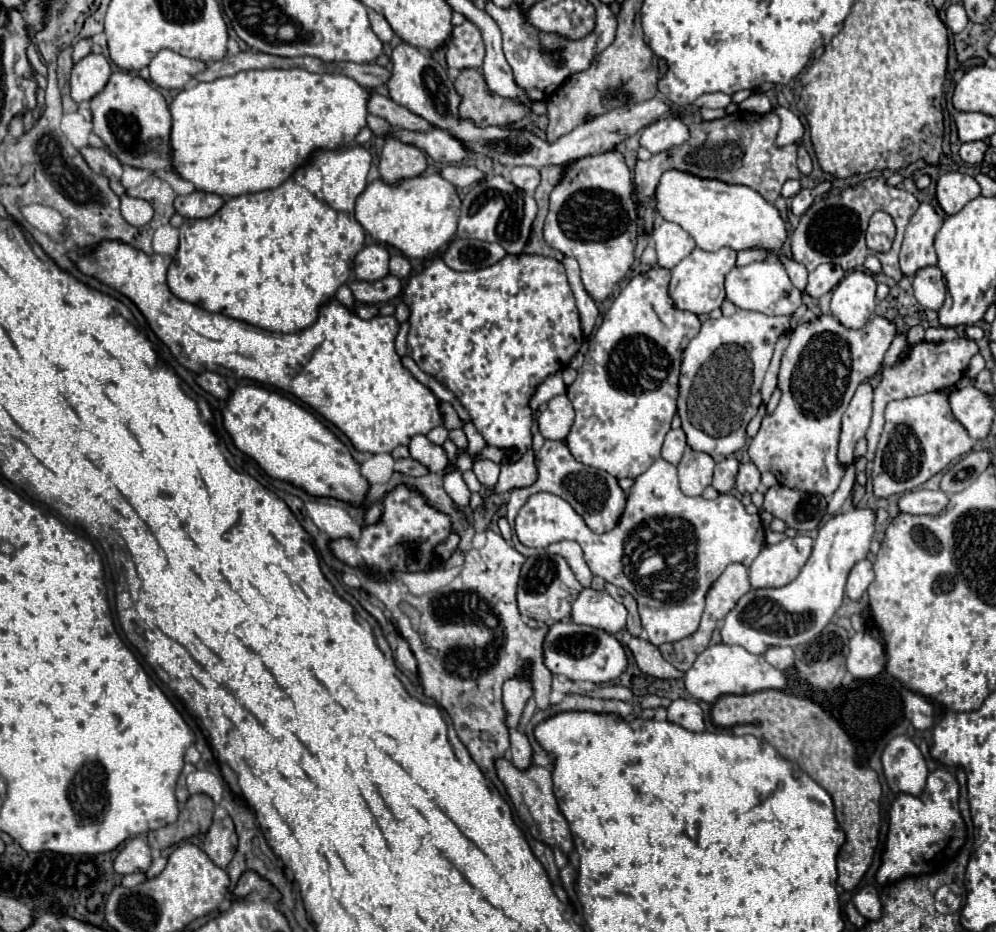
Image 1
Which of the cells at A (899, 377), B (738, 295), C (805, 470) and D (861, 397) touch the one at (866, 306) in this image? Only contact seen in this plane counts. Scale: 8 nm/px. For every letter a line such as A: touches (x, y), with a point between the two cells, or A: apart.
A: apart
B: apart
C: touches (850, 327)
D: apart

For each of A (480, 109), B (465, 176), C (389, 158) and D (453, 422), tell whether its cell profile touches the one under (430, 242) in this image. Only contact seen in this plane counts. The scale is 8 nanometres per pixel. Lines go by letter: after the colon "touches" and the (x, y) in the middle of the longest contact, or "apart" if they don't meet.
A: apart
B: touches (449, 182)
C: touches (400, 179)
D: apart

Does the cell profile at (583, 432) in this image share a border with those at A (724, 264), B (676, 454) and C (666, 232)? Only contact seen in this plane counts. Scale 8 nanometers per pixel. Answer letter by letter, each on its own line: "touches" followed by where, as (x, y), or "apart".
A: touches (673, 302)
B: touches (663, 442)
C: touches (663, 267)

